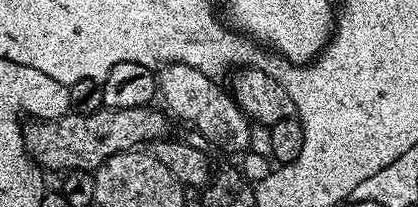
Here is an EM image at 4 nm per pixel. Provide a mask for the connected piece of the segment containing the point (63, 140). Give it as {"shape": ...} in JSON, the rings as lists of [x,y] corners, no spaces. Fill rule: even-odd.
{"shape":[[[153,105],[124,110],[103,108],[91,114],[71,112],[57,120],[30,120],[22,127],[22,139],[26,145],[26,153],[42,167],[43,171],[93,172],[112,155],[133,151],[141,147],[138,146],[141,142],[150,144],[165,135],[162,133],[166,130],[167,115],[161,109],[160,111],[154,109]]]}

